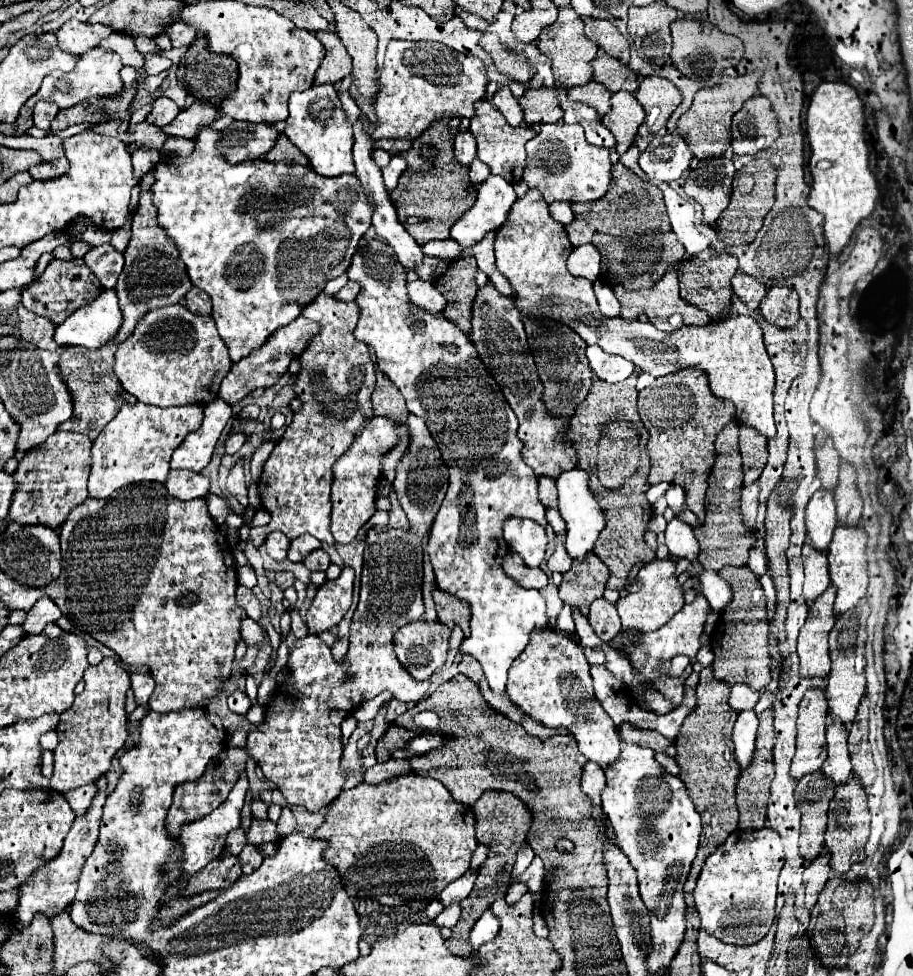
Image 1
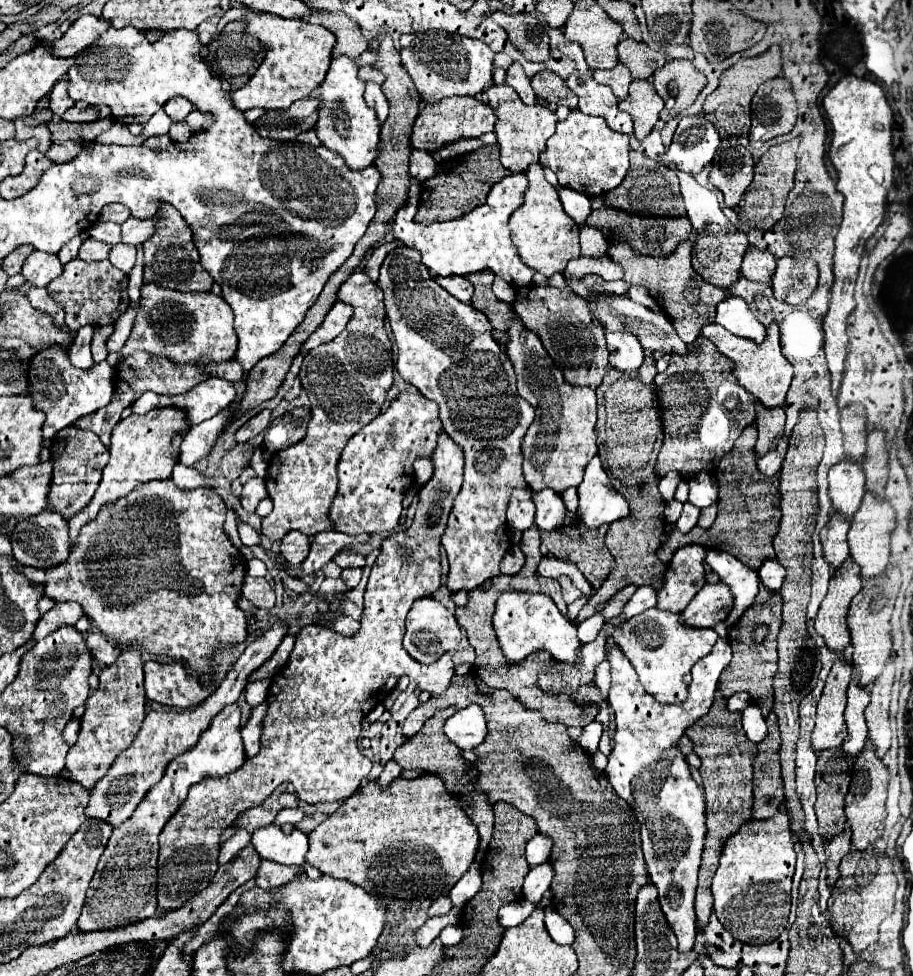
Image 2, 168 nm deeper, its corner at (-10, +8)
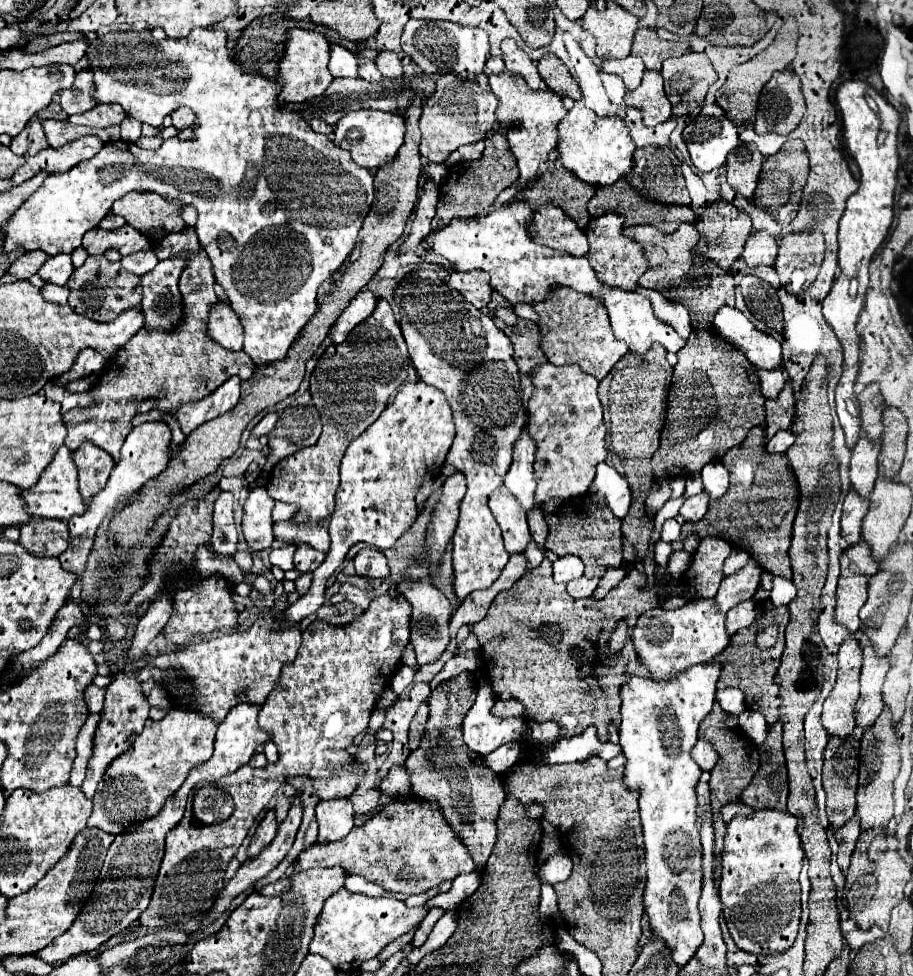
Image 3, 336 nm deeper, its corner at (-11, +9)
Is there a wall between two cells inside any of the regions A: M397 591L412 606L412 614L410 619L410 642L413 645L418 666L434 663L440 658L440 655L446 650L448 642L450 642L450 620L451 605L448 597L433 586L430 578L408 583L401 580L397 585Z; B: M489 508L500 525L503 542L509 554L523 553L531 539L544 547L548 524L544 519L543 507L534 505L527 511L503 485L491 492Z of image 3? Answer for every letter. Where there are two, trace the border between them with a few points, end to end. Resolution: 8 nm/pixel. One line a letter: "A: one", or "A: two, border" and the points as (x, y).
A: one
B: two, border (527, 511), (526, 521), (531, 538)

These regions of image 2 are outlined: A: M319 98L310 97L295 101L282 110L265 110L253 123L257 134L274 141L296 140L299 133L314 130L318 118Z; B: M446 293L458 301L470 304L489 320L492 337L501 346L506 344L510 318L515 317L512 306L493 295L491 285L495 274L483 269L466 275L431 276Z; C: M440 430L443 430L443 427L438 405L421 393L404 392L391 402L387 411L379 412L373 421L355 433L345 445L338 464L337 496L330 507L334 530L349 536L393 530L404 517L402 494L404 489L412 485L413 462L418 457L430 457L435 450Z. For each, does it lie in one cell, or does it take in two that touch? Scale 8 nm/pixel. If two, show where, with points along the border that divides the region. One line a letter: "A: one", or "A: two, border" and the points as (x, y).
A: one
B: two, border (461, 276), (471, 284), (473, 289), (469, 300), (470, 303)
C: one

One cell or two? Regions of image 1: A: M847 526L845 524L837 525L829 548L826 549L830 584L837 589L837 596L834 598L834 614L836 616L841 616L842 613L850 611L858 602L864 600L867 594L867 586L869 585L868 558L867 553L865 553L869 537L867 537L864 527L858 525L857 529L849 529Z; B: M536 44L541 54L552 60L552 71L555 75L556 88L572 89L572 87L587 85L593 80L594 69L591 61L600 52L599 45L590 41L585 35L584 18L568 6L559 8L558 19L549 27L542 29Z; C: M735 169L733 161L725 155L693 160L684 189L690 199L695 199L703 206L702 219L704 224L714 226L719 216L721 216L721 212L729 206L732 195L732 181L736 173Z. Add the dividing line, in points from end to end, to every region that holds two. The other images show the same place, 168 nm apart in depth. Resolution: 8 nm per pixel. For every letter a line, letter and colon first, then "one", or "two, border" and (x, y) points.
A: one
B: one
C: one

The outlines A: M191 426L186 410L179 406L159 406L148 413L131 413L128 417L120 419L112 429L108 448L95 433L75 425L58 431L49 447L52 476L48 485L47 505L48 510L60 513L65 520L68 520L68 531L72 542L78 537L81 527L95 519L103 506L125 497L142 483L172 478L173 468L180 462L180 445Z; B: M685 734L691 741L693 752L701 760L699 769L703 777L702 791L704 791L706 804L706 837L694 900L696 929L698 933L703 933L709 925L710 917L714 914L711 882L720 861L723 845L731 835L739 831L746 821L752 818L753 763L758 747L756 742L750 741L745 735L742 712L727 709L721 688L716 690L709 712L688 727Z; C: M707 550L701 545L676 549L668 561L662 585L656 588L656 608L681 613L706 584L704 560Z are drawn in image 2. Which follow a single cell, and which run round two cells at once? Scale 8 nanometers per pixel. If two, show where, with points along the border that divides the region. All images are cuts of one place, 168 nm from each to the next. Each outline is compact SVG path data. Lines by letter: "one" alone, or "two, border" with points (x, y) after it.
A: two, border (108, 447), (109, 457), (102, 468), (94, 493), (83, 508), (67, 519)
B: one
C: one

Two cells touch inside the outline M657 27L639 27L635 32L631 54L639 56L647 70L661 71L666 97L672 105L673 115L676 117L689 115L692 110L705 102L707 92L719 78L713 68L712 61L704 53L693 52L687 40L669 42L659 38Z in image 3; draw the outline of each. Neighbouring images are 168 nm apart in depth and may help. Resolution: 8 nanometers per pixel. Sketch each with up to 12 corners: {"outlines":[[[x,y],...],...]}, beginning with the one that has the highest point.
{"outlines":[[[640,26],[631,54],[650,71],[661,71],[664,60],[690,50],[681,42],[659,38],[656,28]],[[691,50],[664,60],[676,117],[700,107],[719,78]]]}

